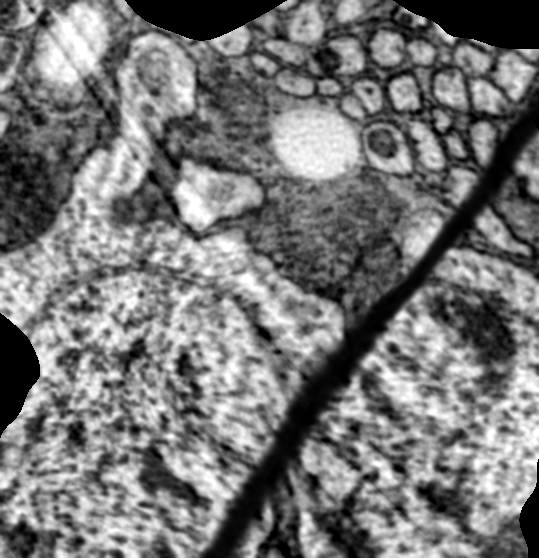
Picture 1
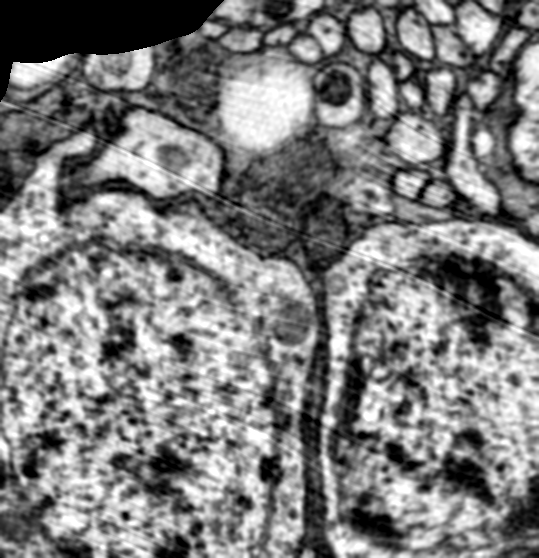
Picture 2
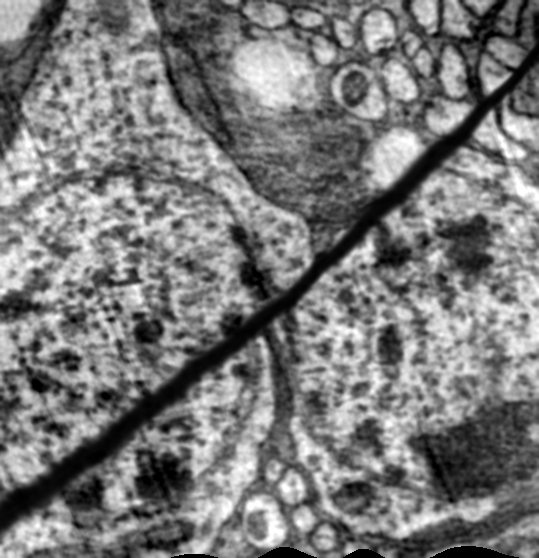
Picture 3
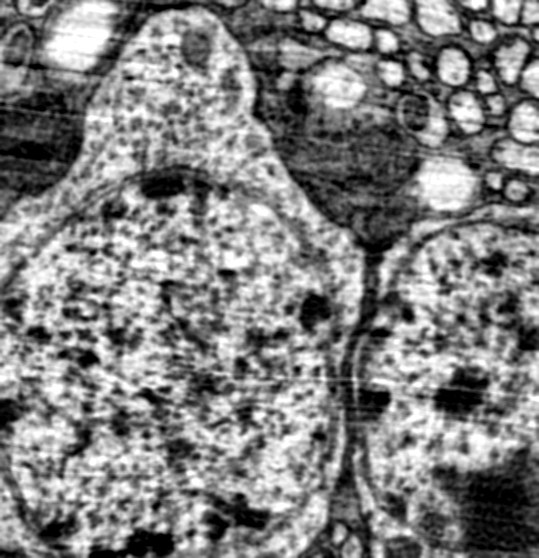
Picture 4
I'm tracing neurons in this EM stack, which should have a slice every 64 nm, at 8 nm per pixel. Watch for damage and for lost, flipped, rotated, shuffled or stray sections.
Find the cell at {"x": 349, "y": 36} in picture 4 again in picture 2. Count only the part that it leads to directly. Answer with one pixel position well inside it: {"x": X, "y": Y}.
{"x": 241, "y": 42}

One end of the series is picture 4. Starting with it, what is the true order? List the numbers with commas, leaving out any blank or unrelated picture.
4, 3, 1, 2

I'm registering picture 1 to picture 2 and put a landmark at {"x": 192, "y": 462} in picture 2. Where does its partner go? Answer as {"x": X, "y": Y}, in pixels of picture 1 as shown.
{"x": 195, "y": 486}

